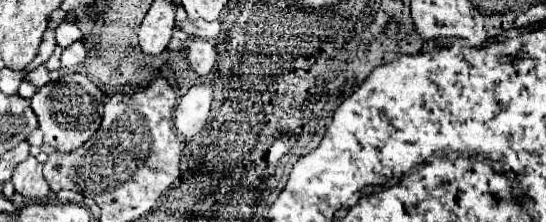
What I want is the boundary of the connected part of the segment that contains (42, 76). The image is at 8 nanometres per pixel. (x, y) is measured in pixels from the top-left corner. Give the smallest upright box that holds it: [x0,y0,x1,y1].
[26,65,48,89]

